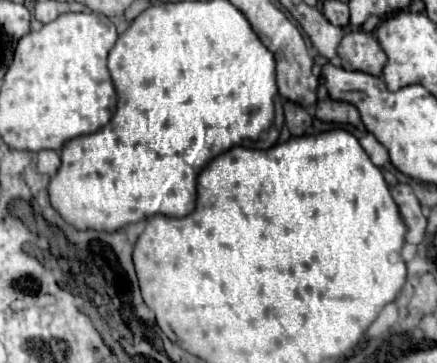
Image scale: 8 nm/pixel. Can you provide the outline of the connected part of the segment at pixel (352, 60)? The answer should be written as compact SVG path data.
M364 30L346 32L338 46L338 56L342 58L344 70L360 70L372 76L380 76L388 60L374 34Z

